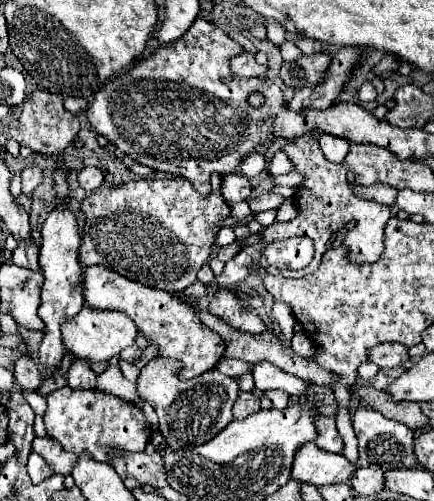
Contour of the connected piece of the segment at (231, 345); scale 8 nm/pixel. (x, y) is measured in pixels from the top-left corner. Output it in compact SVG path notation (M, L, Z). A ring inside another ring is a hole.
M195 305L195 311L197 311L197 317L211 329L215 331L217 335L221 335L221 339L225 341L225 351L223 351L223 357L233 357L233 359L241 359L241 361L247 361L247 363L261 363L261 361L267 361L279 369L283 369L285 373L289 375L295 375L295 377L301 377L309 383L315 383L315 385L323 385L323 387L329 387L333 389L333 375L329 375L329 371L321 371L321 367L317 367L317 363L313 359L303 359L299 355L295 355L295 351L289 347L289 343L285 343L283 339L279 339L271 329L259 333L259 335L249 335L249 333L243 333L243 331L237 331L233 329L231 325L227 325L225 321L221 321L219 317L211 315L207 309L199 309Z

